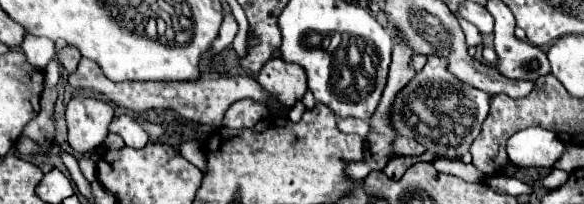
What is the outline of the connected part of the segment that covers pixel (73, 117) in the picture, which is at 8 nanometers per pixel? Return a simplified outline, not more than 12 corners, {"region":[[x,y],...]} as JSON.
{"region":[[73,97],[65,111],[69,145],[91,153],[109,135],[113,107]]}

